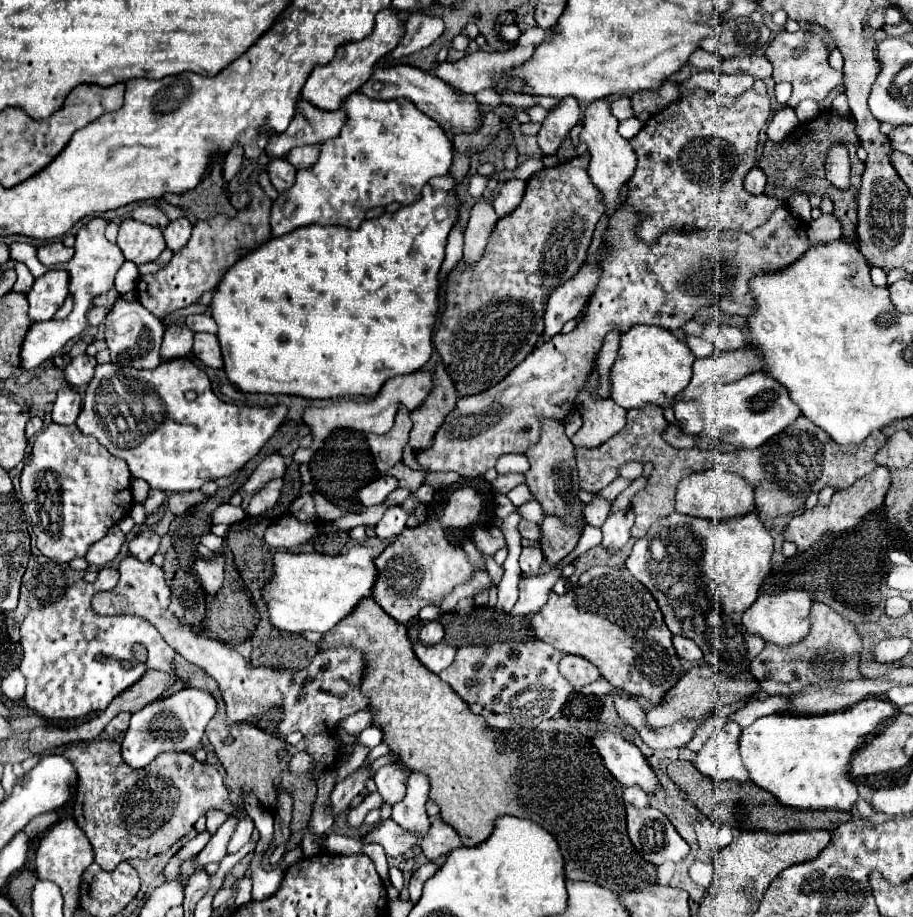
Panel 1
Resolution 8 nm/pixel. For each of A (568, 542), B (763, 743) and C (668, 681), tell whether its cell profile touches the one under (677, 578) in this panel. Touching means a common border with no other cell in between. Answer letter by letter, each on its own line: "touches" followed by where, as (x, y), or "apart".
A: apart
B: apart
C: touches (652, 596)

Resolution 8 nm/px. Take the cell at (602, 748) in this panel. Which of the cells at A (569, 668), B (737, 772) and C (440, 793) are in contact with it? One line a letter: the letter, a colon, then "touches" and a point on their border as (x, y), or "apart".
A: apart
B: apart
C: touches (603, 764)

